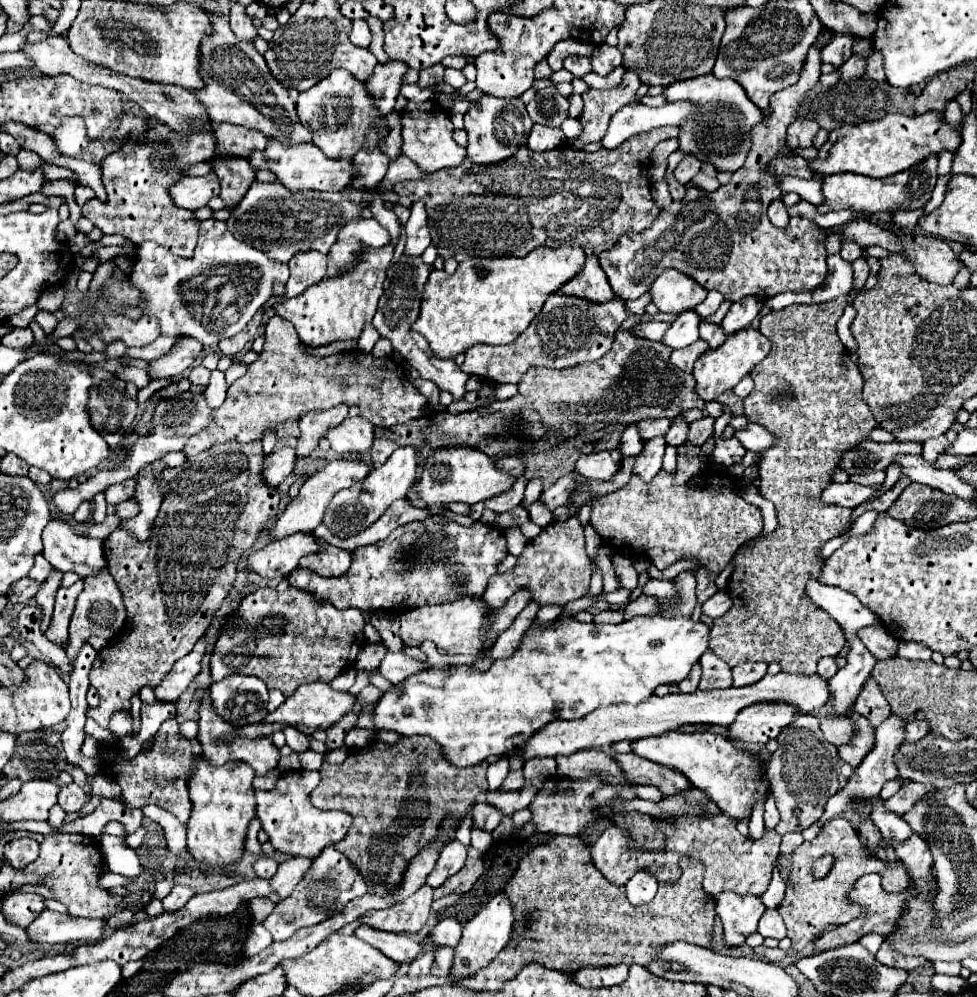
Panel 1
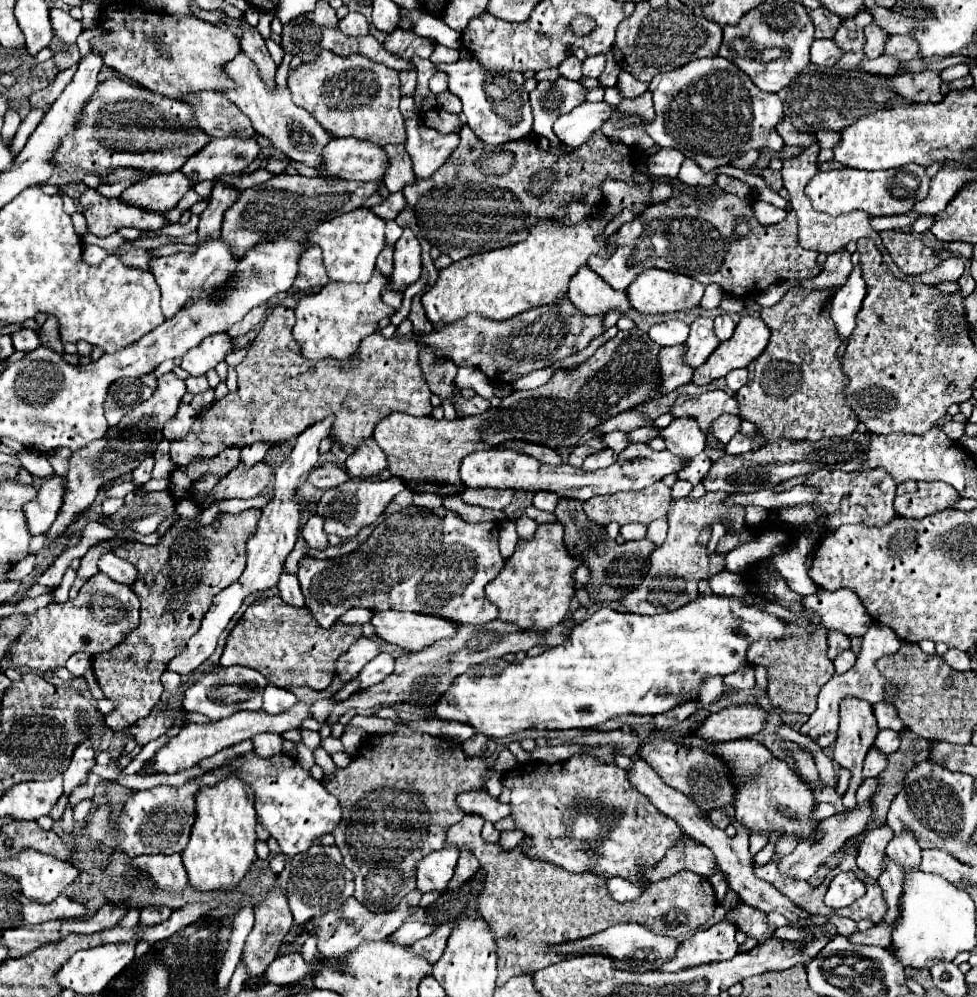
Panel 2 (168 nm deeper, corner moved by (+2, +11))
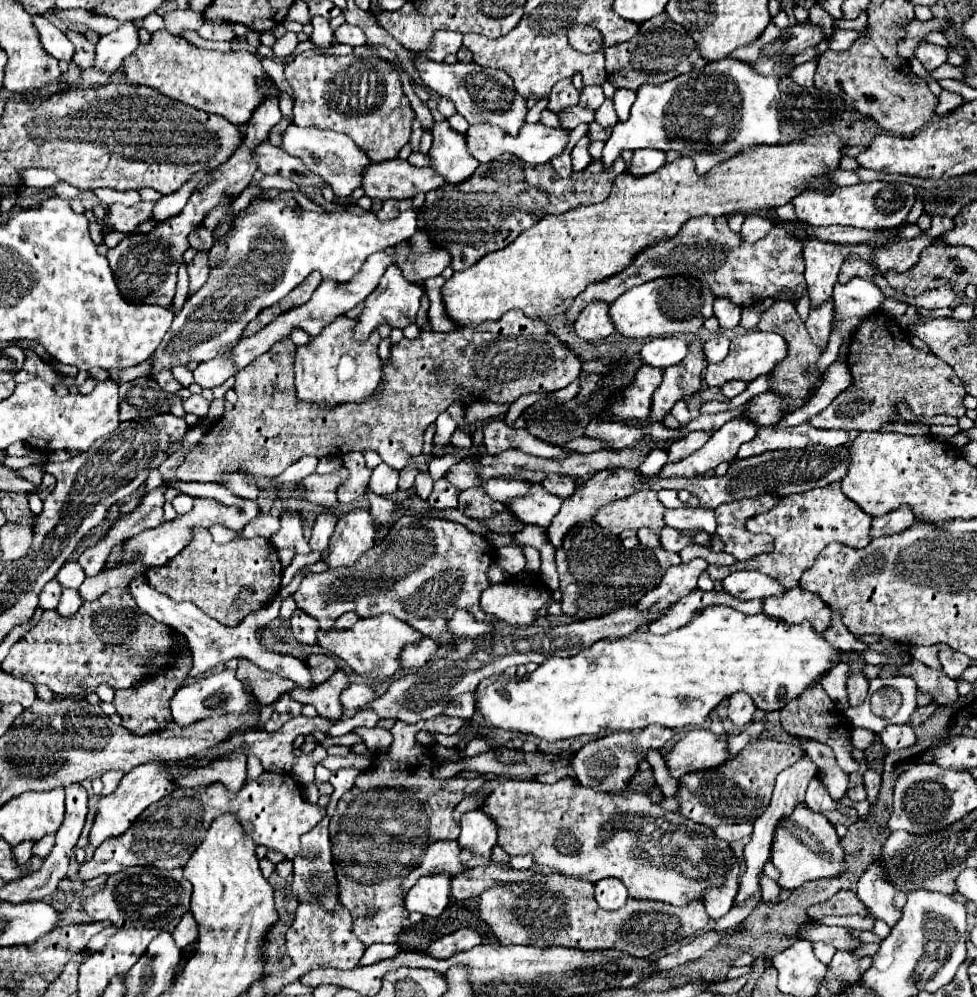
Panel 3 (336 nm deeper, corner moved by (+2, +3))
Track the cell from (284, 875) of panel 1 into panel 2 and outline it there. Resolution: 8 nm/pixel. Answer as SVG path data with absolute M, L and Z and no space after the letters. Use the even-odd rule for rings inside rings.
M276 885L268 899L264 903L260 903L256 909L256 921L254 921L254 929L250 931L250 935L246 937L246 945L242 949L242 955L240 955L240 961L244 963L246 971L250 977L260 977L266 973L266 967L270 967L270 963L278 957L278 947L282 945L282 939L284 935L290 931L290 925L292 925L292 915L290 915L290 907L288 907L288 901L284 897L284 893L280 891L280 887Z

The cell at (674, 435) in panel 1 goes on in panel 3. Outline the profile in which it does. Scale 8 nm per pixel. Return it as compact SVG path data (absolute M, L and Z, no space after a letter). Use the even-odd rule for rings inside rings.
M652 451L648 457L646 457L646 463L642 463L640 471L644 475L652 475L652 473L658 473L668 461L668 453L666 451Z

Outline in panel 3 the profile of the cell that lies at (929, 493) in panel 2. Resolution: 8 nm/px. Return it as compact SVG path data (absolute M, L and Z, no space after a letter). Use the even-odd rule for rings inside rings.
M900 505L894 511L888 511L880 517L874 519L872 523L872 537L884 537L884 535L892 535L898 531L908 529L914 523L914 513L912 509L906 505Z

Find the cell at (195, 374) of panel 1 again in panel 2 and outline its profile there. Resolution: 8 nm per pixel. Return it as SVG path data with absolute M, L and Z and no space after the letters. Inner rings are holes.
M188 377L186 379L186 387L188 387L188 391L192 393L192 395L198 395L198 393L204 393L204 391L208 391L208 381L206 381L206 377Z

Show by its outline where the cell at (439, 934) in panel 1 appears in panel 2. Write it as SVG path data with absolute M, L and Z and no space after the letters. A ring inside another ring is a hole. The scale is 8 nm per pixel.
M406 921L402 923L400 931L394 931L390 935L390 943L394 945L410 945L426 935L430 935L436 929L436 925L428 925L428 923L420 923L420 921Z

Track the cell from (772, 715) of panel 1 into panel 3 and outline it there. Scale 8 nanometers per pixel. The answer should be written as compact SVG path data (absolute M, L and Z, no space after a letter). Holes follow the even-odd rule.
M698 727L686 733L682 741L674 745L674 749L666 757L666 765L676 779L686 771L700 771L718 767L728 759L728 741L730 733L716 735L710 729Z

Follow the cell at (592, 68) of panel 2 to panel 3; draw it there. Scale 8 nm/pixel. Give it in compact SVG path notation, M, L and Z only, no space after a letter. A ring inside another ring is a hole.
M582 85L582 91L580 91L580 105L582 107L600 107L604 103L604 91L600 85Z

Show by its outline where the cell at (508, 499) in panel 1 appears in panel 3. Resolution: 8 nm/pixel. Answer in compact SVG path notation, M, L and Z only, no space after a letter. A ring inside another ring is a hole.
M474 487L470 491L460 493L458 509L472 519L488 519L502 513L506 507L502 507L502 503L494 503L492 499L486 499L486 495L482 495L482 487Z

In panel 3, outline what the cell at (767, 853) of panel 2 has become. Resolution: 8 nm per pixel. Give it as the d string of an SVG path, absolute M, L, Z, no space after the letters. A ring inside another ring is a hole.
M757 892L753 897L748 899L741 906L732 906L731 910L720 918L713 931L723 931L724 929L729 929L734 927L738 923L741 923L745 918L747 918L757 904L761 901L761 892Z

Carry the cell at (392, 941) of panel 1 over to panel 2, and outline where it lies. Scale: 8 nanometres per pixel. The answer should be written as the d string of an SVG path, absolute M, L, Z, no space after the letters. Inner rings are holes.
M444 923L438 927L438 931L434 931L434 935L428 935L426 939L412 943L408 949L414 951L416 955L426 957L430 963L436 963L444 953L444 947L446 947L446 941L448 941L452 929L454 929L454 923Z

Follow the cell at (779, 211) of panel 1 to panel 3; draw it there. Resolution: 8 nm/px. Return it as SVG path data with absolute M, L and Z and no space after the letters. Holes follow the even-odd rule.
M746 215L746 221L740 229L740 235L748 243L754 243L754 241L762 239L774 225L776 223L772 219L766 219L766 217L760 217L760 215Z

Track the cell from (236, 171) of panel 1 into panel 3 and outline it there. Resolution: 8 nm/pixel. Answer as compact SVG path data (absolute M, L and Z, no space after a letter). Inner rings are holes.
M198 251L196 257L194 257L194 261L188 263L190 295L192 295L194 291L198 291L198 289L206 283L208 275L210 275L210 269L212 269L212 267L210 267L210 263L208 263L208 251Z

